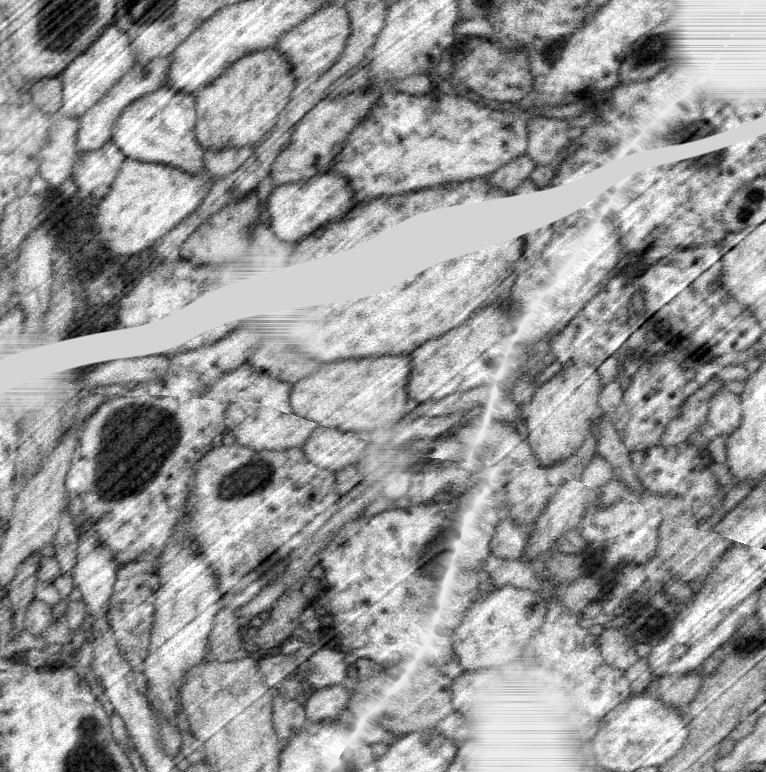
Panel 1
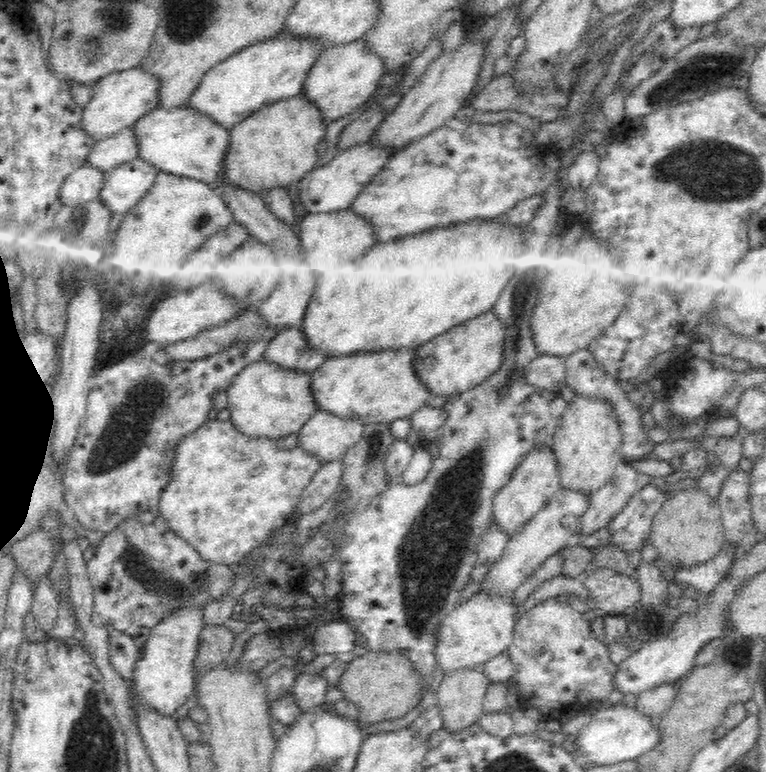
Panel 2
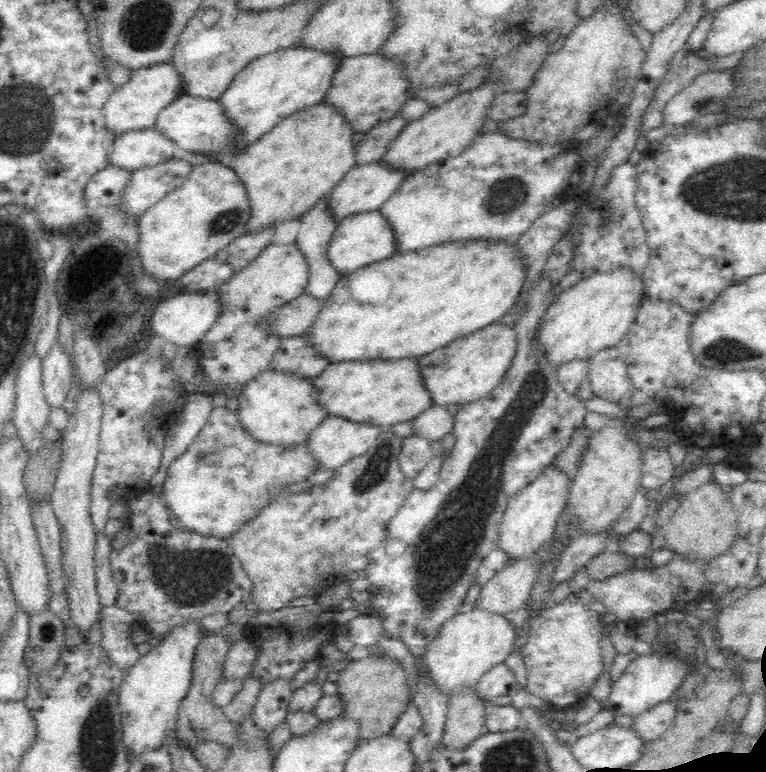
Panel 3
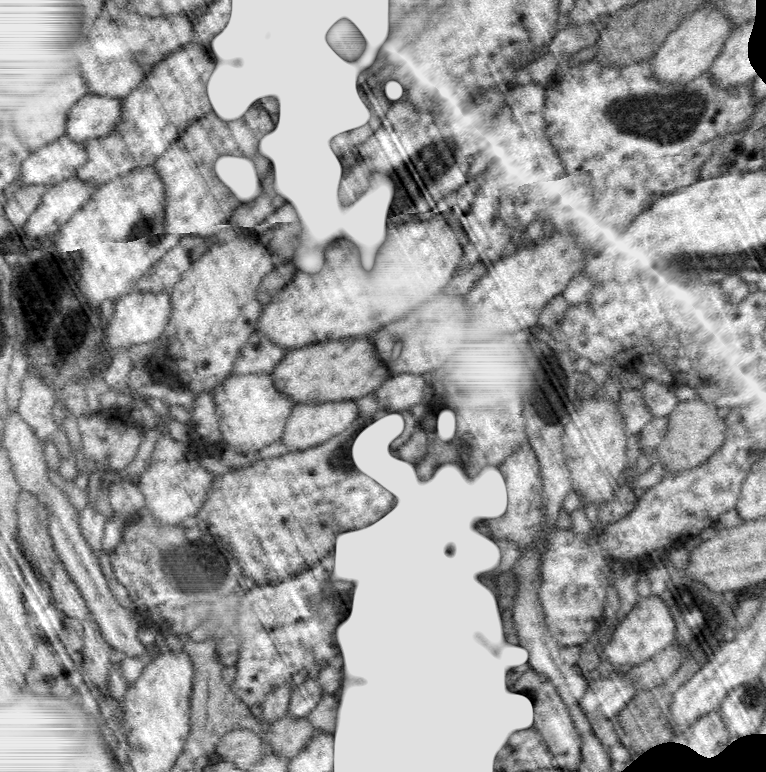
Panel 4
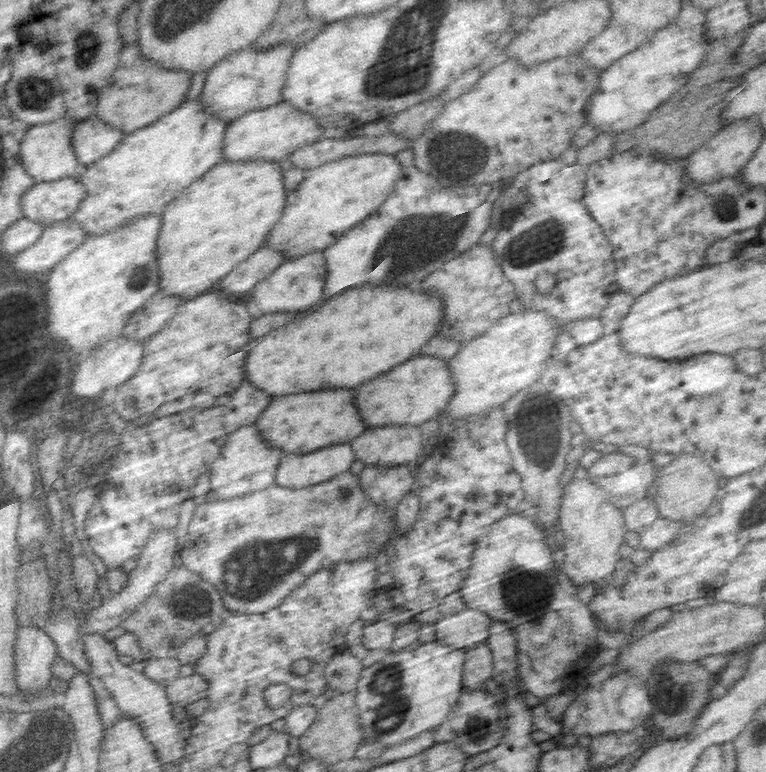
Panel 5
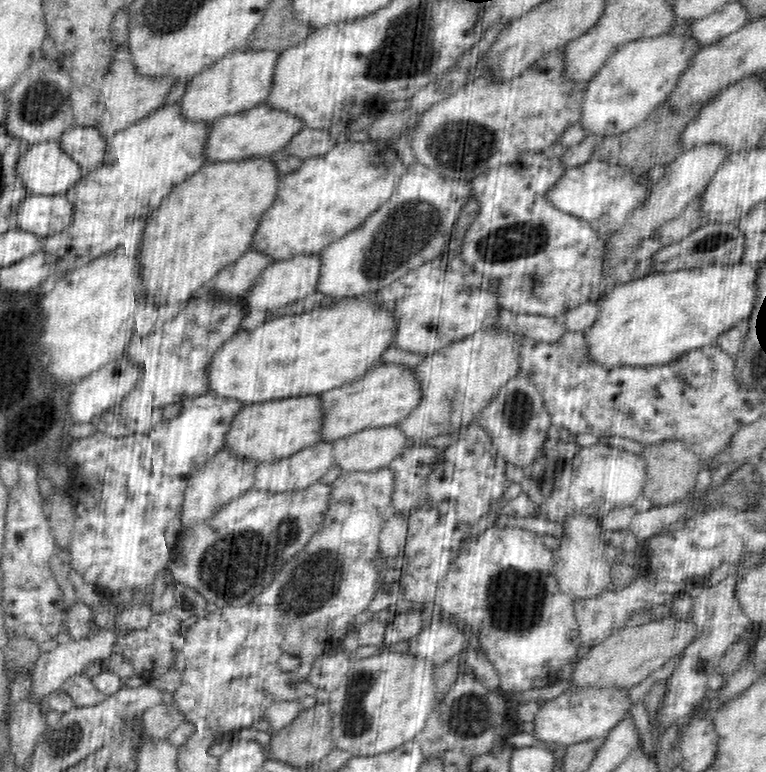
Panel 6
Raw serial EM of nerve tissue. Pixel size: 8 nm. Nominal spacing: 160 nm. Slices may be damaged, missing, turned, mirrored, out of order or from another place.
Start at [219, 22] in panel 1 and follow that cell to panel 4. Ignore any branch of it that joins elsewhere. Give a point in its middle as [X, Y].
[188, 85]

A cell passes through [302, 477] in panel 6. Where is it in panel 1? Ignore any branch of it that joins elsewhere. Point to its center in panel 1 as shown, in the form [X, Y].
[329, 446]

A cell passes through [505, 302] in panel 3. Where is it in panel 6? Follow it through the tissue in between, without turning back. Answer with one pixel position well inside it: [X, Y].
[336, 343]

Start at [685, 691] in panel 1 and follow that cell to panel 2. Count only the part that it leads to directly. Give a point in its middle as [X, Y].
[655, 702]

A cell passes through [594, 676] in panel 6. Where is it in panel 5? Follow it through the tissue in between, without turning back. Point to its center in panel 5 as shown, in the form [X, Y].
[718, 628]

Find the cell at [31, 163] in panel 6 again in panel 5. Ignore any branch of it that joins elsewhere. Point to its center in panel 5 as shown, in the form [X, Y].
[48, 153]

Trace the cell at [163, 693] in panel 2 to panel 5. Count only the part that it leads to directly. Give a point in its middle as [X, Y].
[130, 767]

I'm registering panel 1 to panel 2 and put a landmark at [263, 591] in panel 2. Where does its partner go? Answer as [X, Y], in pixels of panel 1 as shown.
[260, 621]

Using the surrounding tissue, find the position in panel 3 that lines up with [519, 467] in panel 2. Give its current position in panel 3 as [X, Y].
[538, 467]

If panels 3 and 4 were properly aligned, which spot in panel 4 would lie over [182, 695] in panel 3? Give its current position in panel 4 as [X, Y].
[197, 681]

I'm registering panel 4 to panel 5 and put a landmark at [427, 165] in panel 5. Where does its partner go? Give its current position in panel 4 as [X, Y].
[405, 114]

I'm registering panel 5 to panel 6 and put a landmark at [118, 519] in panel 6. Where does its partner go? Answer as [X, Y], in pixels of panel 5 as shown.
[125, 501]

